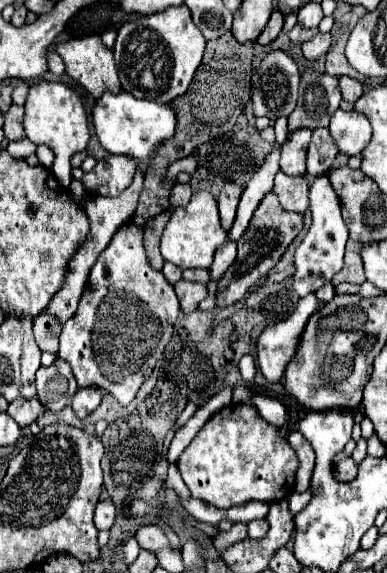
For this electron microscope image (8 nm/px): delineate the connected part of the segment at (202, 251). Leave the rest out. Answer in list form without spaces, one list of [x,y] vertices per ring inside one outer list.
[[[200,191],[192,195],[186,207],[176,207],[172,211],[160,239],[160,253],[164,261],[170,261],[180,269],[194,269],[194,267],[208,269],[208,265],[212,265],[214,251],[224,243],[224,239],[226,239],[226,231],[220,225],[218,203],[208,191]]]

